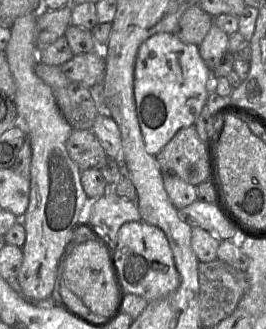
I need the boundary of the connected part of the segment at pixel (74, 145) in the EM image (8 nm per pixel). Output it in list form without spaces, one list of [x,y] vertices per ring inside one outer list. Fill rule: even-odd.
[[[73,129],[66,141],[66,148],[81,171],[100,169],[109,158],[92,130]]]

